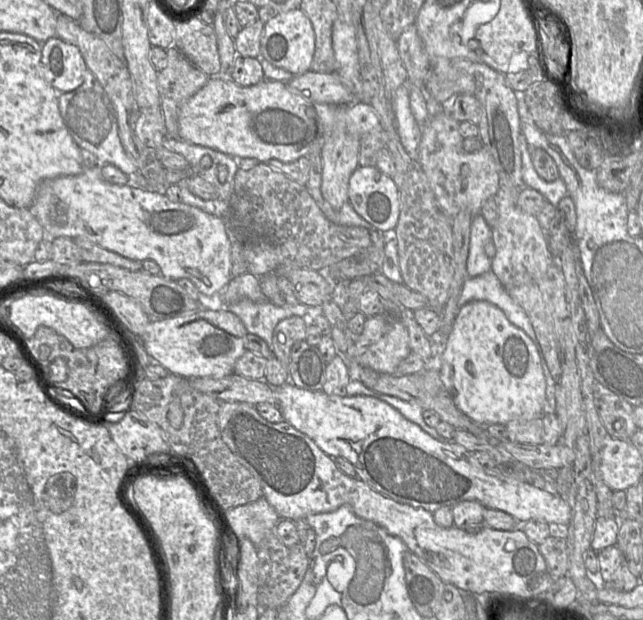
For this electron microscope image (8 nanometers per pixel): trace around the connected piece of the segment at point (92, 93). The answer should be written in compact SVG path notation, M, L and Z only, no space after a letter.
M87 69L84 81L77 89L58 95L58 106L75 143L82 150L89 152L97 164L112 164L127 175L141 173L122 146L114 106L91 70Z

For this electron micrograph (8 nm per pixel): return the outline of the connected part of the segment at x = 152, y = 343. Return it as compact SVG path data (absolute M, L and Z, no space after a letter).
M228 308L218 311L184 312L164 320L151 320L142 335L146 352L169 373L184 378L223 378L234 373L236 361L245 353L248 332Z

